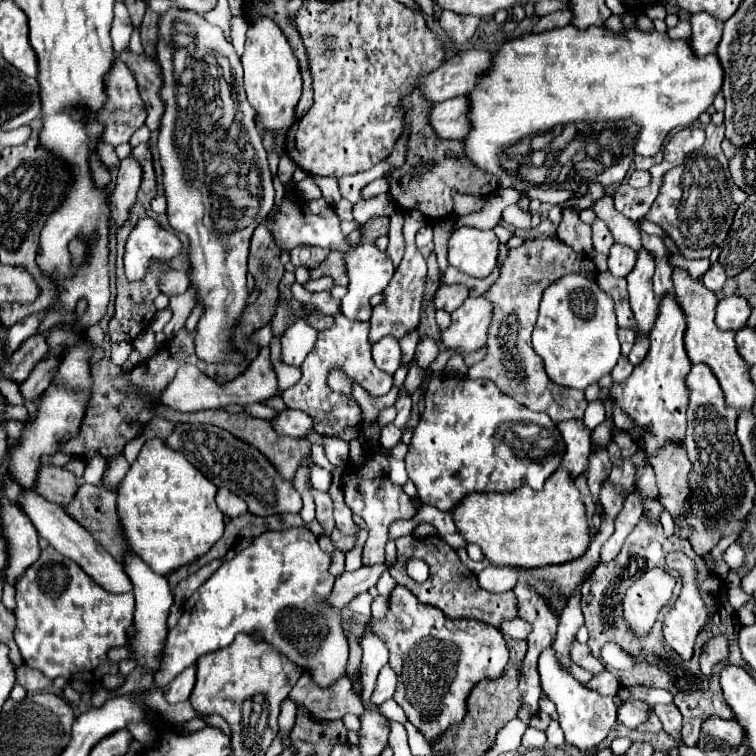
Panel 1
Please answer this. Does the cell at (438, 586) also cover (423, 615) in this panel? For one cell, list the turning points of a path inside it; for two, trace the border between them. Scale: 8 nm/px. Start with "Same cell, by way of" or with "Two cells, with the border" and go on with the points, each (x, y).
Two cells, with the border (396, 585), (406, 586), (422, 603), (436, 606), (452, 621)

